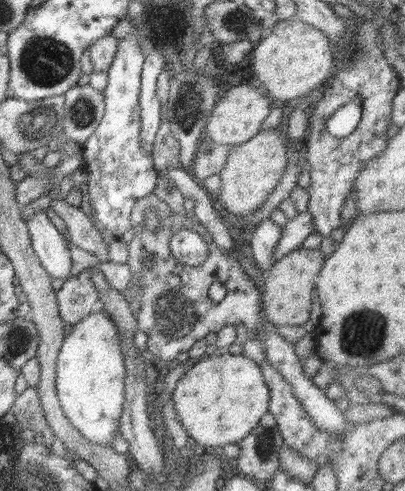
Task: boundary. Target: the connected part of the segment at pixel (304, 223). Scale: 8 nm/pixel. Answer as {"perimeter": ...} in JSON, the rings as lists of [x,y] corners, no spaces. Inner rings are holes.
{"perimeter":[[[304,212],[289,219],[286,226],[281,228],[281,237],[275,246],[273,260],[280,260],[285,254],[302,246],[306,238],[313,232],[313,218],[310,213]]]}

